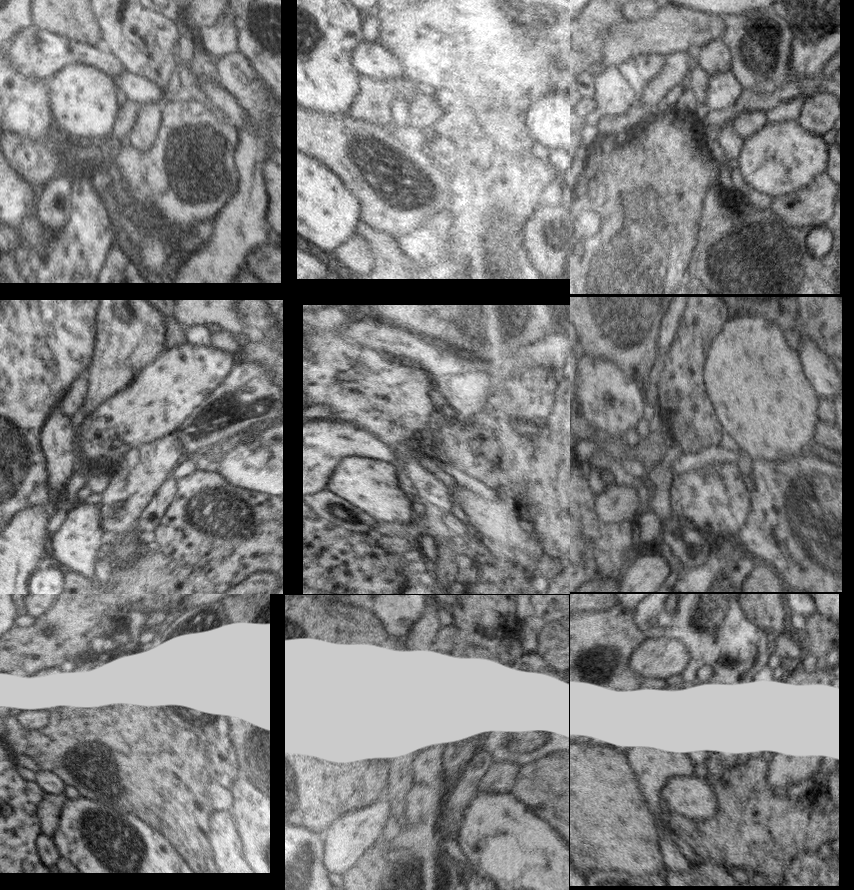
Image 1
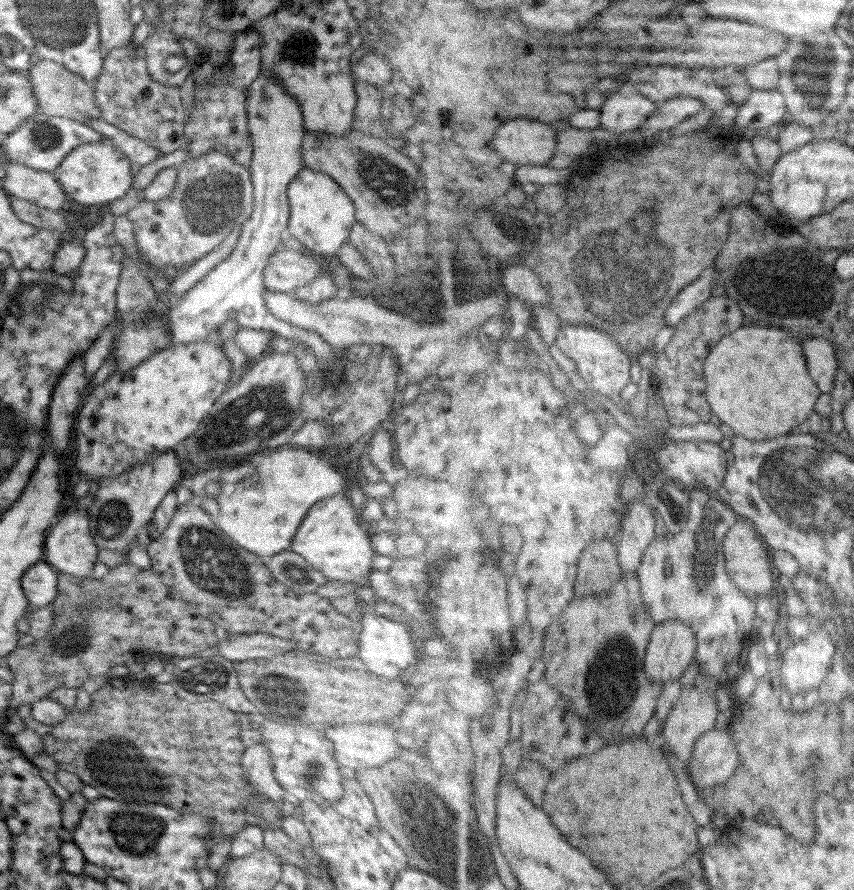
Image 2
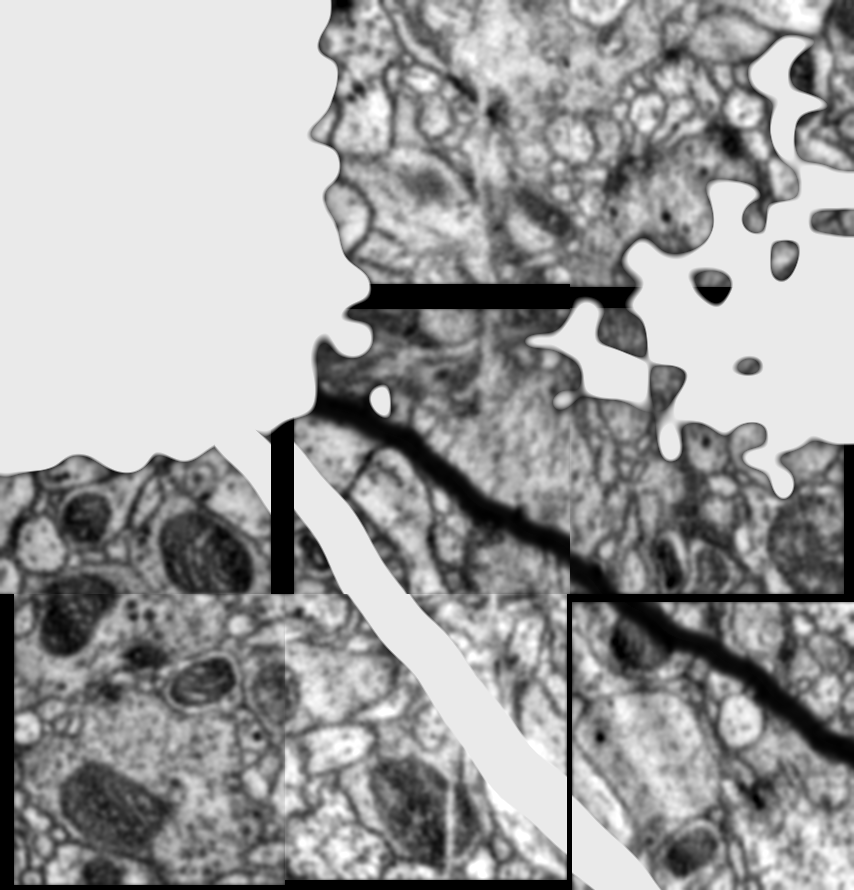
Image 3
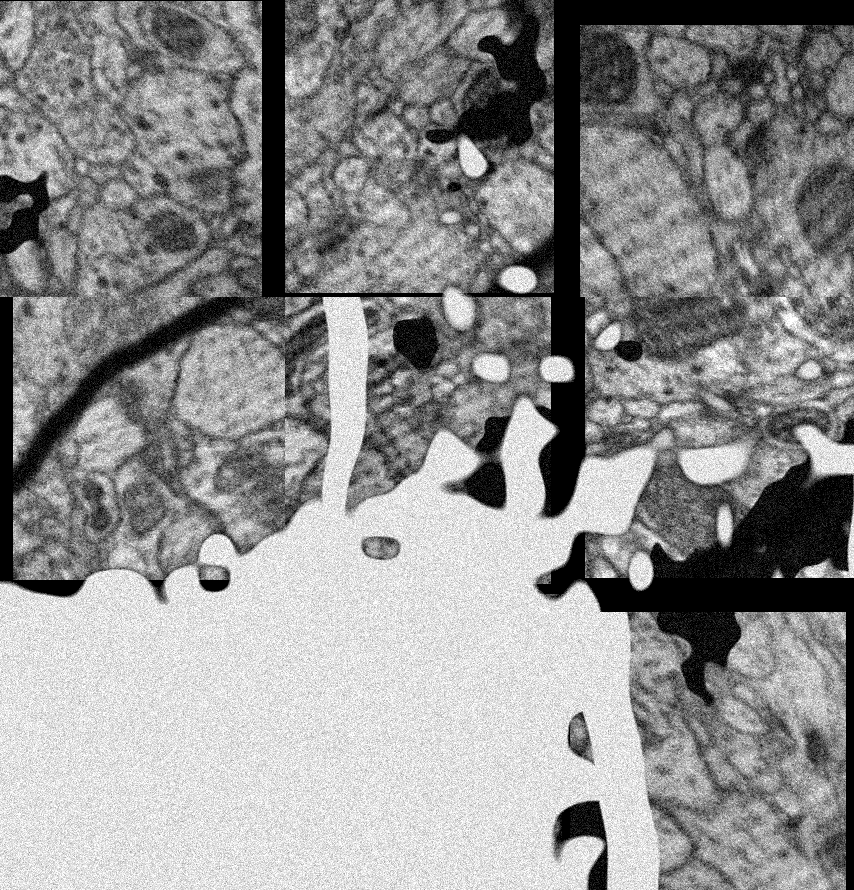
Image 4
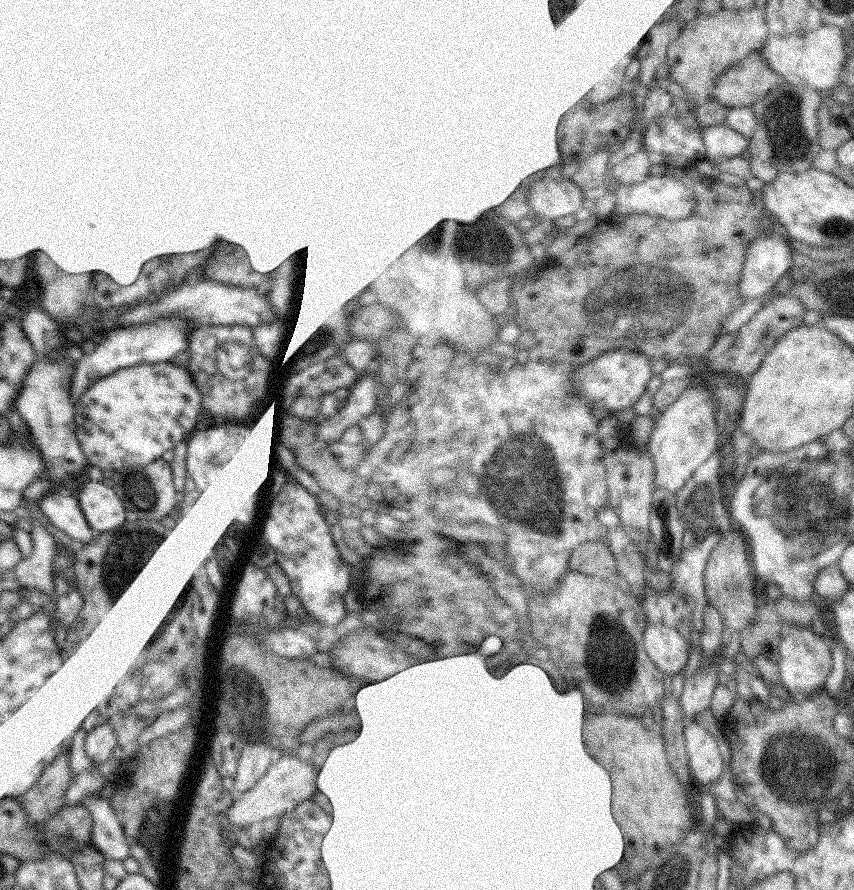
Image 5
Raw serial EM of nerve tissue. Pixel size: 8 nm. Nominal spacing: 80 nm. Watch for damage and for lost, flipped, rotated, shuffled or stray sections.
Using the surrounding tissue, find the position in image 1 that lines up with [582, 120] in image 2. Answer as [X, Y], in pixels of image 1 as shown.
[580, 112]

